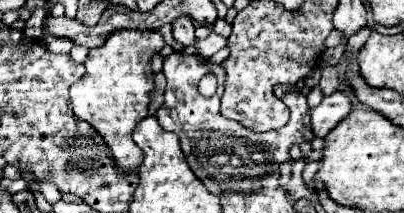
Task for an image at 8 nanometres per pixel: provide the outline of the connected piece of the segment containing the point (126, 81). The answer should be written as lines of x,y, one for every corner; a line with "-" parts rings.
119,30
119,32
111,34
101,48
89,50
89,56
85,60
87,74
71,86
71,104
73,104
75,116
79,120
89,122
95,128
95,132
101,134
107,148
111,150
111,156
113,156
113,162
115,162
117,170
127,172
127,174
137,170
141,166
141,160
143,160
143,152
131,140
131,132
137,126
137,122
141,122
147,116
147,108
149,108
149,102
151,102
151,92
155,90
155,74
151,70
151,58
153,58
153,54
157,54
163,48
163,44
165,42
163,42
161,34
157,34
157,32

